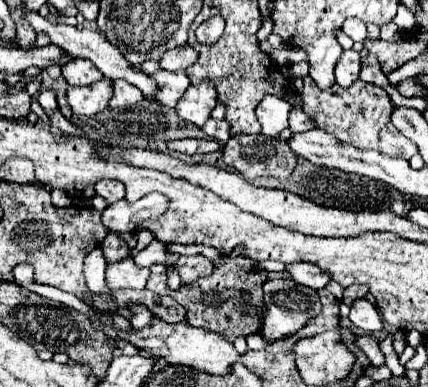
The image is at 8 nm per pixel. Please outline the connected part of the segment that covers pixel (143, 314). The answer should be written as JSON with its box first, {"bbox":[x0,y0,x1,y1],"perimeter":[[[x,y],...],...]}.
{"bbox":[128,305,150,329],"perimeter":[[[130,305],[128,309],[132,311],[130,323],[134,329],[144,329],[150,323],[150,311],[144,305]]]}

